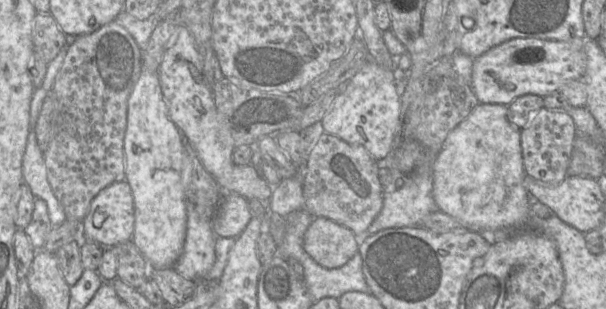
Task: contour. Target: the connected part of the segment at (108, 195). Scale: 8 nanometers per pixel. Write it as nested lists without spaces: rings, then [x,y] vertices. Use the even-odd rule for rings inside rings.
[[[126,180],[114,182],[103,188],[90,202],[88,213],[81,222],[81,241],[94,242],[105,248],[132,241],[135,223],[134,199]],[[99,213],[104,220],[100,227],[93,225],[93,216]]]

